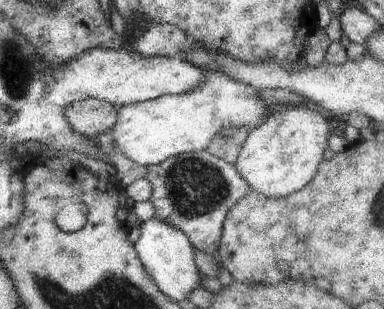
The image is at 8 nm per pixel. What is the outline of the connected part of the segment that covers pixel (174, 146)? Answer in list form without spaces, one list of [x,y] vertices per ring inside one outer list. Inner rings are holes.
[[[203,71],[205,83],[179,95],[162,95],[154,100],[119,107],[115,127],[110,133],[115,147],[118,147],[136,164],[149,167],[160,164],[167,158],[184,153],[206,151],[210,141],[224,128],[260,127],[268,118],[268,107],[259,97],[259,91],[250,85],[242,84],[220,71]]]

